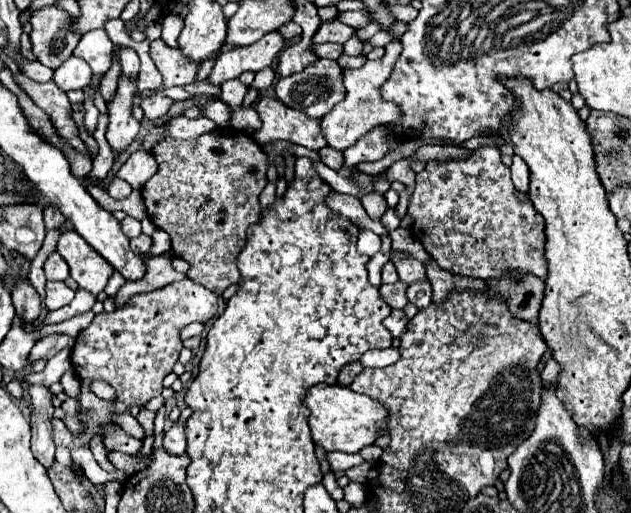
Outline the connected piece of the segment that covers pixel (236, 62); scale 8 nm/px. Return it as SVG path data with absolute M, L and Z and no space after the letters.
M271 32L271 34L265 34L259 42L251 44L251 46L223 50L219 54L219 58L215 60L215 66L213 66L207 82L221 86L227 80L239 78L247 70L259 72L259 70L271 66L273 58L279 54L283 44L285 44L285 40L281 38L281 34Z

